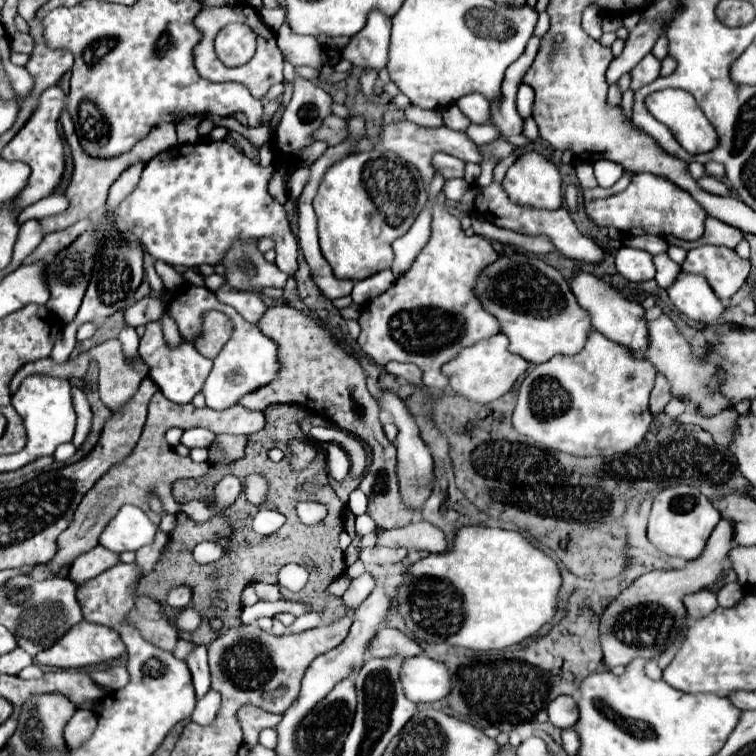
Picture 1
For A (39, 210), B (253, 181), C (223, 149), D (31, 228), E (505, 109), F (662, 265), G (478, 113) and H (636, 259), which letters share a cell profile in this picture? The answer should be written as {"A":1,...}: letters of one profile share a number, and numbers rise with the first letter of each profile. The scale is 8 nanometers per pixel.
{"A":1,"B":2,"C":2,"D":3,"E":4,"F":5,"G":6,"H":7}

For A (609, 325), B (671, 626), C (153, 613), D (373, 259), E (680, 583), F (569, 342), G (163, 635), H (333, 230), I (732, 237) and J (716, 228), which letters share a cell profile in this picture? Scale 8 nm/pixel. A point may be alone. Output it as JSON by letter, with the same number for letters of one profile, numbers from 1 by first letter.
{"A":1,"B":2,"C":3,"D":4,"E":2,"F":5,"G":3,"H":4,"I":6,"J":6}

